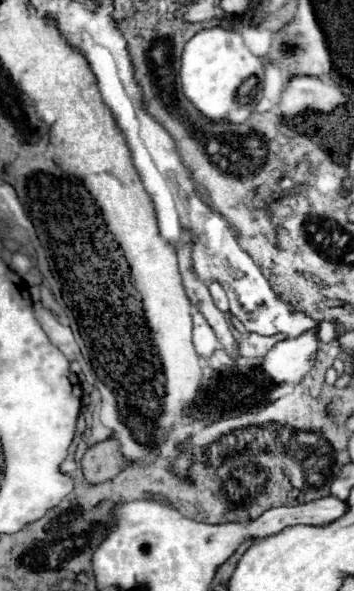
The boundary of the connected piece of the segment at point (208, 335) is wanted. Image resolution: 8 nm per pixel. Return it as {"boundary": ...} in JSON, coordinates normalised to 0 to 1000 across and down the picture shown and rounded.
{"boundary":[[[562,525],[545,528],[545,582],[562,602],[596,602],[619,589],[619,575],[602,555],[585,548],[579,535]]]}

